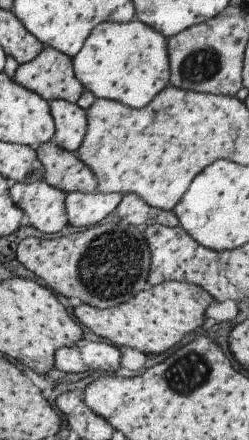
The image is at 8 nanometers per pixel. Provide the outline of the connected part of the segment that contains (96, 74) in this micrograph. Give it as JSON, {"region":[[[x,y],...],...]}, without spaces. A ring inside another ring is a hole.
{"region":[[[136,19],[127,23],[98,24],[72,59],[77,79],[96,99],[112,99],[130,108],[144,108],[158,92],[170,86],[167,39]]]}

